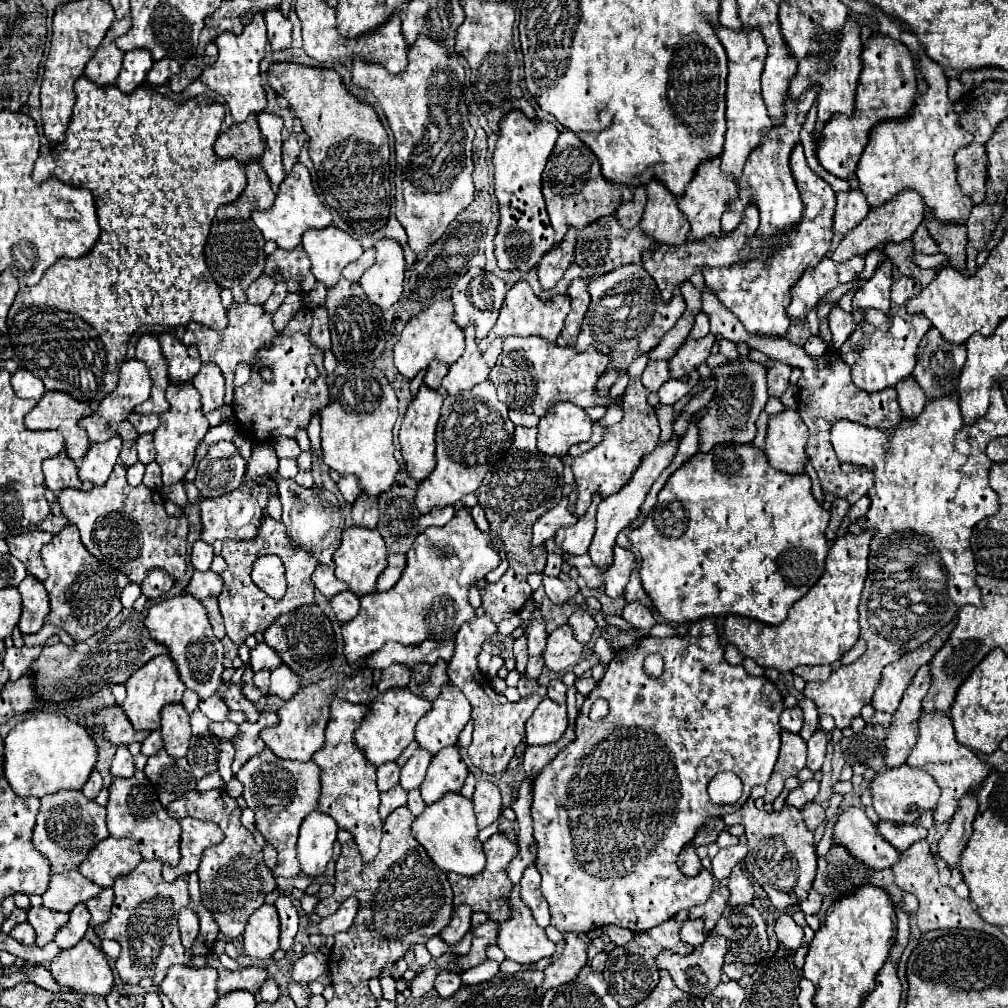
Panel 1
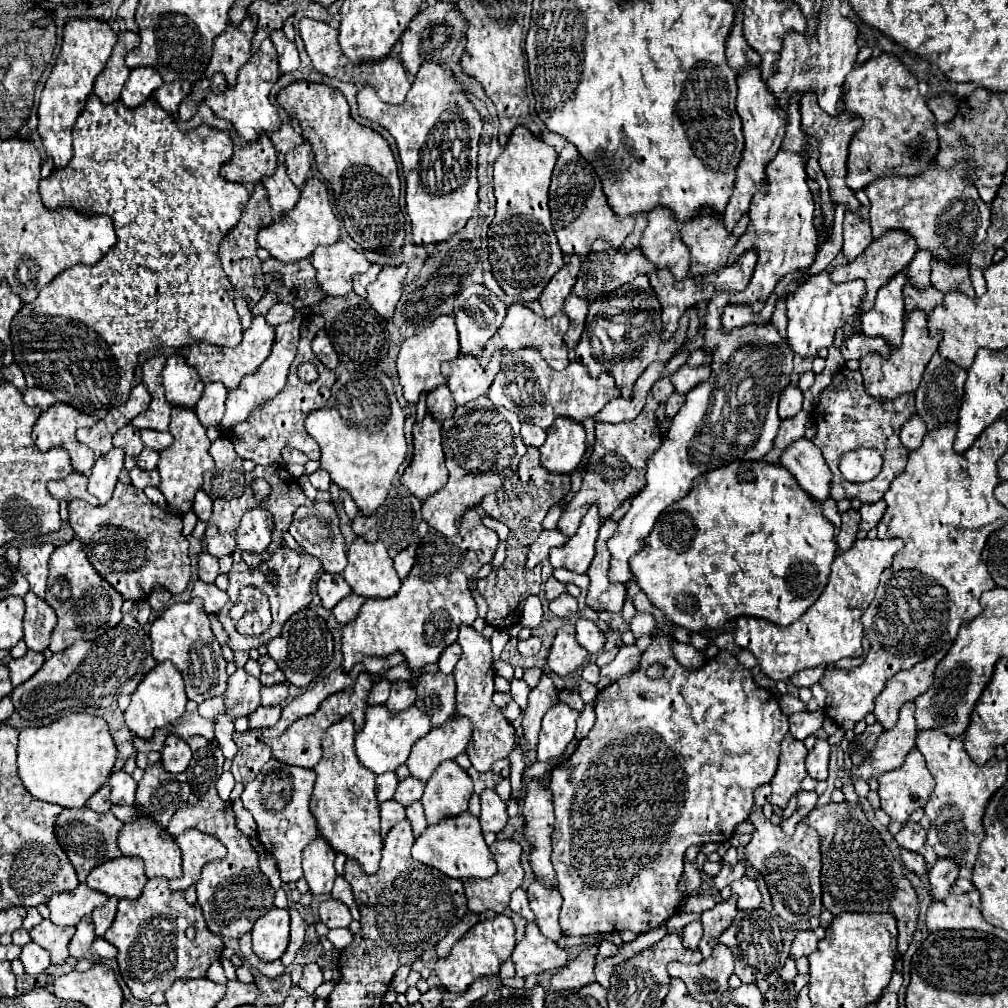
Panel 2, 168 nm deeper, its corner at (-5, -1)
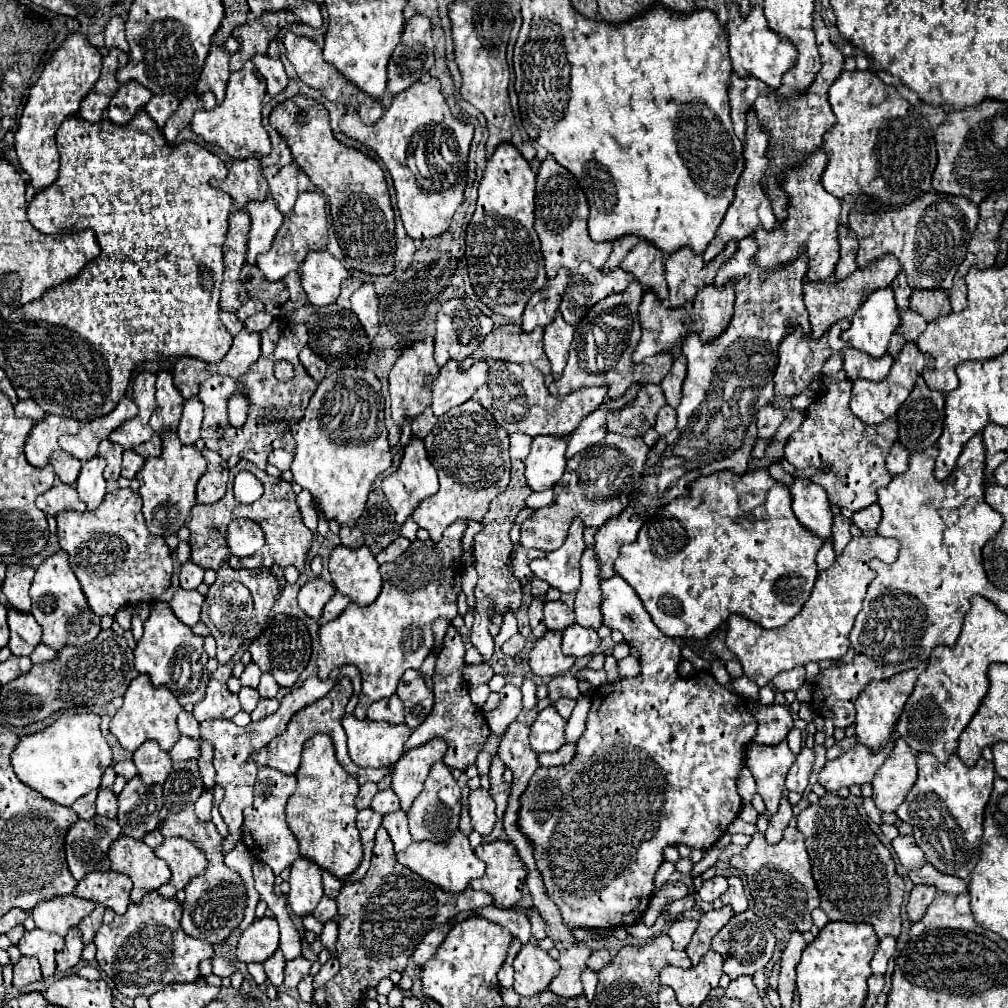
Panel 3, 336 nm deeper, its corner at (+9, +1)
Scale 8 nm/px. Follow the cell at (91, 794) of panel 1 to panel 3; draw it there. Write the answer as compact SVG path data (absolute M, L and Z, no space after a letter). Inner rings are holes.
M94 790L94 792L88 792L86 796L82 796L82 798L78 798L74 804L72 804L72 810L80 816L80 818L84 818L84 820L90 820L94 814L96 814L96 804L94 804L94 800L96 800L96 794L98 794L98 790Z

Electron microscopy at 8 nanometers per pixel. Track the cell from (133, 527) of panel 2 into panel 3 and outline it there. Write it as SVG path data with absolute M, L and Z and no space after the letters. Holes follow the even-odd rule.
M116 488L114 492L106 494L102 504L92 512L66 510L66 512L60 512L56 516L56 520L58 520L60 546L62 546L62 550L68 552L70 566L72 566L74 574L78 576L94 614L98 614L98 616L112 614L114 616L116 610L120 610L124 606L134 606L136 602L152 604L168 592L170 578L172 578L170 548L162 536L154 536L146 528L146 522L142 516L142 498L132 488Z

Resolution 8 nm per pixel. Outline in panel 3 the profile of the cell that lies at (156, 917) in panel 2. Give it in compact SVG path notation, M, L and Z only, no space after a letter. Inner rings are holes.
M156 890L148 892L142 902L132 902L122 916L110 912L110 908L106 910L104 922L94 936L94 944L98 948L96 962L124 996L152 996L168 984L194 982L200 978L198 964L204 958L214 956L212 944L188 936L180 926L180 916L182 904L176 898L162 898Z

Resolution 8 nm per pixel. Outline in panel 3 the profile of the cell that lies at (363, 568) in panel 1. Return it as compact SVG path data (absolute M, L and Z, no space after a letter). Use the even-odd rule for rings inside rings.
M336 546L330 554L330 576L338 592L350 596L358 606L368 606L382 588L380 566L368 546L346 548Z

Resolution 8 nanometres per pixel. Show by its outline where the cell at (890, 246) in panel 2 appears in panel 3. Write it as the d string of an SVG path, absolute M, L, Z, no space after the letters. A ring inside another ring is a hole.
M884 254L878 260L874 260L874 264L868 264L866 268L858 268L856 272L852 272L844 280L806 282L804 284L804 304L806 304L808 314L810 314L812 334L822 336L822 332L826 332L826 328L830 328L830 324L834 324L836 320L852 318L856 308L862 304L862 300L866 300L866 296L870 296L874 290L890 286L890 282L894 280L894 276L898 272L900 272L900 262L896 260L896 256Z

